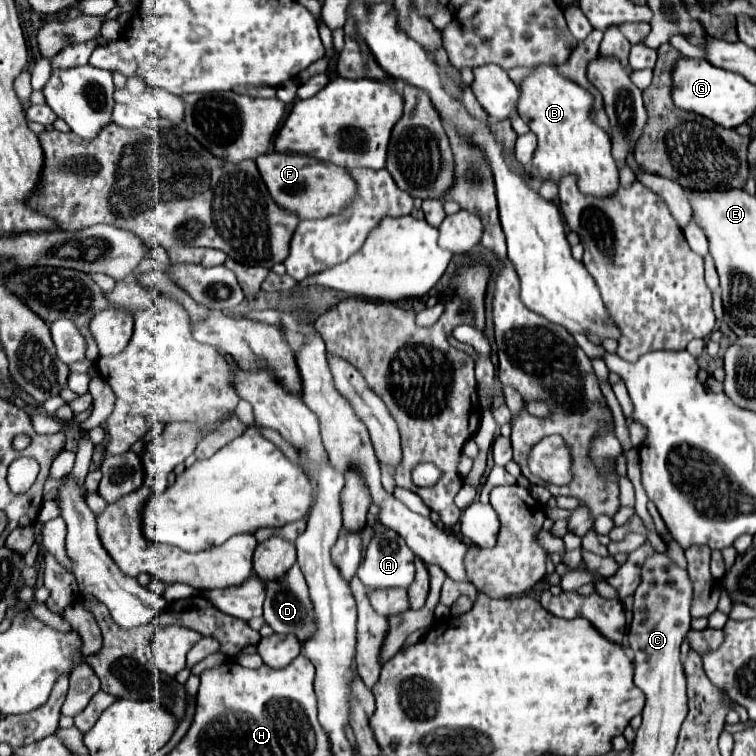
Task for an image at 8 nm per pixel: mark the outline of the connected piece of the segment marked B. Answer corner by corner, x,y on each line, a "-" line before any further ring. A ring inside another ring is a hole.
541,64
523,78
517,110
539,140
539,148
529,166
533,178
557,182
557,178
565,174
575,174
579,190
599,198
607,198
617,190
619,168
611,158
611,140
607,132
595,124
593,96
585,88
563,76
557,66

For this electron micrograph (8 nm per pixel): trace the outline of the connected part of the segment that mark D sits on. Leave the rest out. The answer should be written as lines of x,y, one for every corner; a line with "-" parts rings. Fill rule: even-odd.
291,566
283,578
265,580
265,622
277,634
295,634
301,642
309,638
309,630
313,630
313,606
307,596
307,584
299,570
299,566

